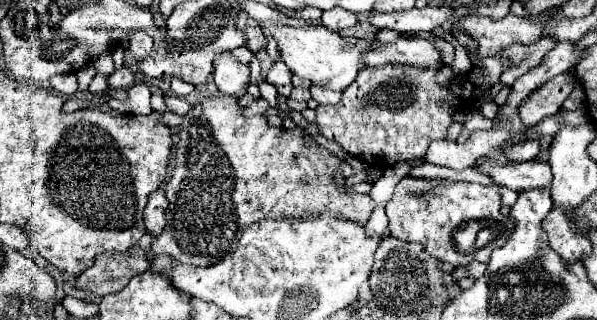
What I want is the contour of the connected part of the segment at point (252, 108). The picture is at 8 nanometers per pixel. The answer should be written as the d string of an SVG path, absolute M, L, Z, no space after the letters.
M262 97L255 101L250 106L243 109L243 113L246 117L252 117L257 114L263 114L269 108L269 103Z

